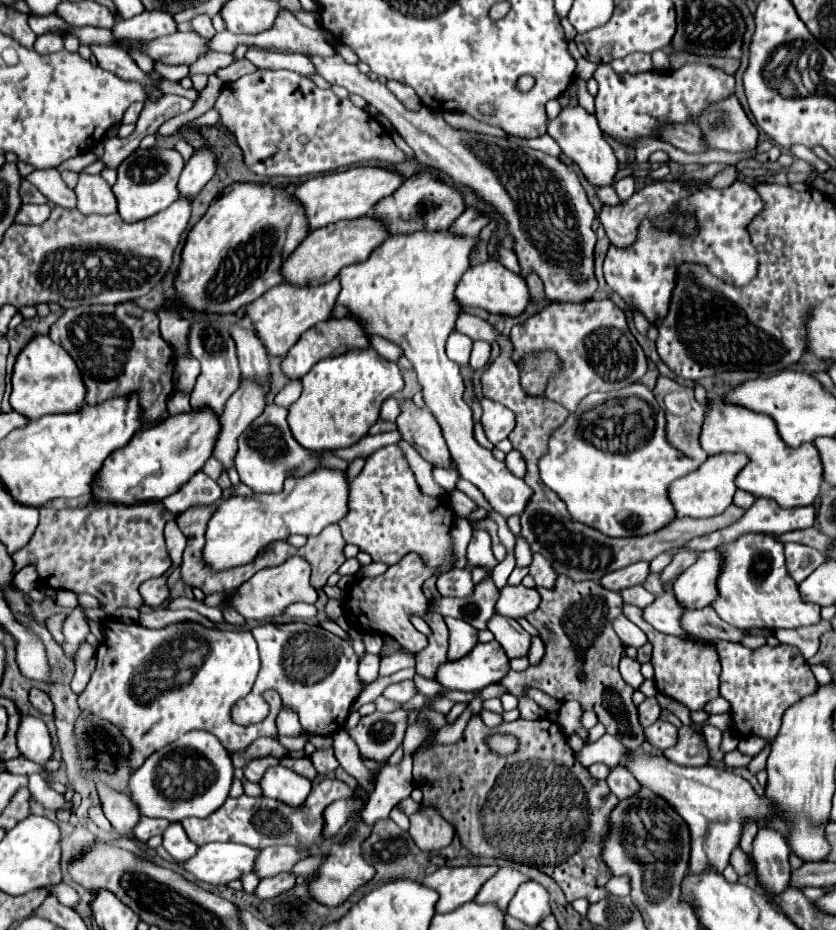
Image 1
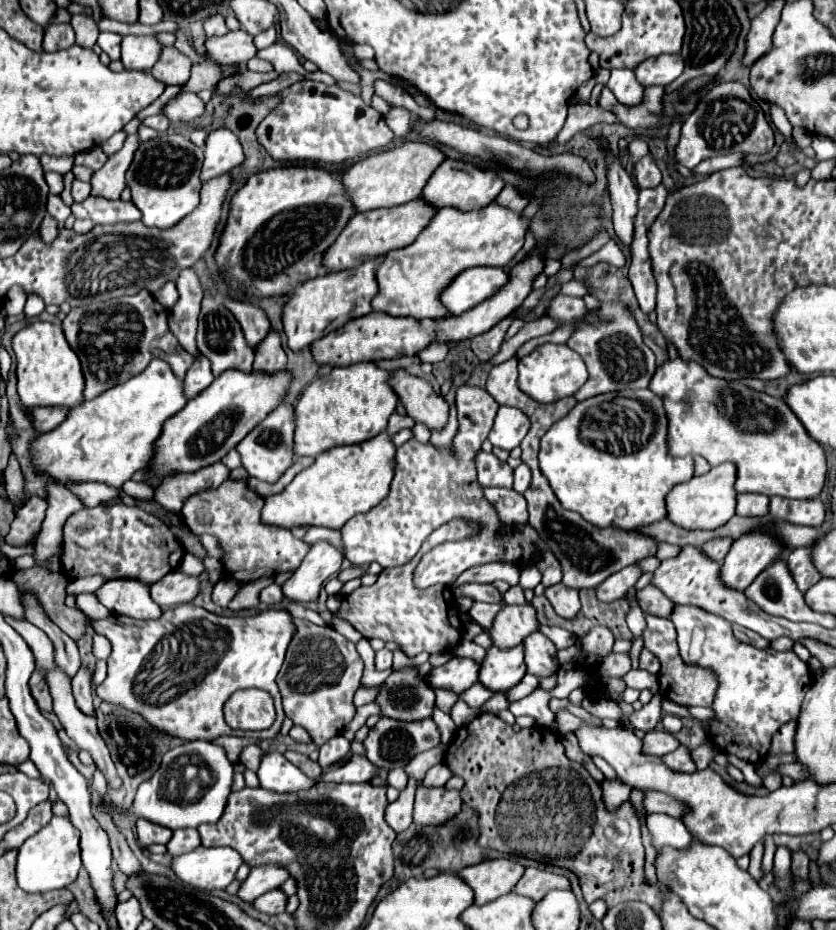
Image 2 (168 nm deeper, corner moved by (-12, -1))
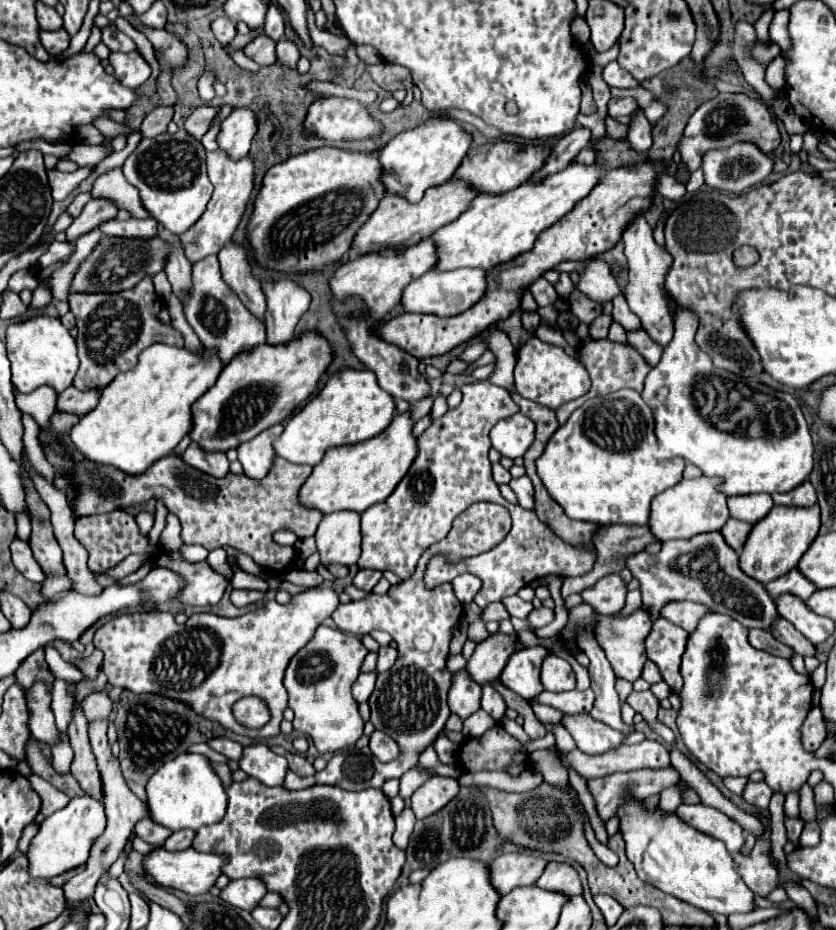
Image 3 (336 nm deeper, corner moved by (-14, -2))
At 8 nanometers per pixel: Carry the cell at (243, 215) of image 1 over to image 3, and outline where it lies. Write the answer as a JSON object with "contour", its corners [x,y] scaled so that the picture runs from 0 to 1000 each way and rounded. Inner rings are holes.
{"contour":[[[380,158],[328,177],[316,188],[297,257],[316,289],[383,291],[416,272],[426,248],[462,210],[450,165]]]}

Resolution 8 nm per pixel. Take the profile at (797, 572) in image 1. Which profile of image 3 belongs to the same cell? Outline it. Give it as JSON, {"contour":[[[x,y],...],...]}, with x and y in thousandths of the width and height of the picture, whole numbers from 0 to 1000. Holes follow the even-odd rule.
{"contour":[[[947,612],[945,616],[916,627],[916,635],[923,644],[928,644],[938,638],[945,638],[945,640],[952,640],[959,646],[964,646],[976,635],[976,631],[955,612]]]}

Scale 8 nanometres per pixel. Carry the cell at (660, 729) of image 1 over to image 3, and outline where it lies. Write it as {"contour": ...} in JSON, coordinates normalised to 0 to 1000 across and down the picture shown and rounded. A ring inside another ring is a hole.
{"contour":[[[775,795],[763,799],[763,801],[749,801],[746,799],[746,801],[742,801],[737,805],[730,805],[720,812],[701,812],[694,805],[687,805],[682,810],[670,808],[670,818],[672,818],[672,825],[677,829],[684,825],[694,835],[701,835],[701,838],[725,835],[725,833],[732,833],[732,831],[749,831],[749,829],[758,829],[758,827],[797,827],[797,825],[804,825],[799,805],[792,799],[775,797]]]}

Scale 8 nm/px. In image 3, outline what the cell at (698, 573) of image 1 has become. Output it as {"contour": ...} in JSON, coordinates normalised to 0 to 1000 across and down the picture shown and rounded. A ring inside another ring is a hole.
{"contour":[[[928,543],[911,562],[904,562],[888,595],[885,595],[885,610],[900,623],[907,623],[911,629],[940,618],[947,614],[969,584],[976,580],[981,569],[981,543],[971,545],[940,545]]]}

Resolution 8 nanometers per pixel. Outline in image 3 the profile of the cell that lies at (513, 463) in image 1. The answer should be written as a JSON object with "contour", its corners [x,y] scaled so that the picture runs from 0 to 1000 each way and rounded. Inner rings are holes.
{"contour":[[[632,511],[620,513],[620,515],[612,515],[610,517],[610,524],[617,530],[617,537],[620,537],[620,543],[622,545],[639,547],[639,524],[636,524],[636,517],[632,515]]]}

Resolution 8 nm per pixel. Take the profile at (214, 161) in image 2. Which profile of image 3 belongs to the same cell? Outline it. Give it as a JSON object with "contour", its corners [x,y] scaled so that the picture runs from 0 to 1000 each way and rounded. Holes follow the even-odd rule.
{"contour":[[[285,115],[266,130],[261,156],[273,167],[278,167],[278,171],[289,171],[299,162],[299,154],[301,147],[306,145],[306,139],[309,137],[306,137],[304,119],[294,115]]]}

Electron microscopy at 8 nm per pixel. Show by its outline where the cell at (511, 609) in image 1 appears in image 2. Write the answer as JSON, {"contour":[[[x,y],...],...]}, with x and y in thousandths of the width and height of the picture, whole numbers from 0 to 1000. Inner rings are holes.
{"contour":[[[636,647],[615,649],[615,652],[608,649],[598,656],[589,677],[584,680],[591,688],[591,695],[612,697],[622,692],[632,682],[644,677],[644,673],[646,669],[641,665],[641,654],[636,652]]]}

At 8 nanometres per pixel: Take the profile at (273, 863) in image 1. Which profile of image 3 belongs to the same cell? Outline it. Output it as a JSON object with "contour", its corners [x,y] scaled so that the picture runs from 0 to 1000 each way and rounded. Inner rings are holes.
{"contour":[[[309,945],[275,947],[263,958],[266,969],[270,969],[273,973],[280,973],[285,977],[294,977],[294,980],[301,980],[316,962],[318,962],[318,954],[313,954],[313,949],[309,949]]]}

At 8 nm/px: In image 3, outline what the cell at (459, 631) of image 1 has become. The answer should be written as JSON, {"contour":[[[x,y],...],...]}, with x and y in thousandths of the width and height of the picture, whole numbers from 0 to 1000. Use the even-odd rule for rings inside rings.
{"contour":[[[555,719],[543,724],[543,734],[536,747],[536,758],[543,769],[548,769],[553,775],[562,771],[567,765],[574,762],[574,749],[574,739],[569,734],[562,734],[562,728]]]}

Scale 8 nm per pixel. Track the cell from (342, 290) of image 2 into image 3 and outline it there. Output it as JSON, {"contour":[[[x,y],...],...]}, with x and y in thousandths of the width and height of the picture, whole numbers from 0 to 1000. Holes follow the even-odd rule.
{"contour":[[[517,255],[505,257],[502,261],[490,266],[464,266],[464,268],[435,272],[435,274],[428,274],[426,278],[419,278],[400,294],[400,298],[395,300],[397,319],[400,324],[404,324],[404,322],[414,322],[414,317],[431,317],[433,322],[438,322],[438,330],[447,334],[447,343],[457,345],[457,341],[471,328],[478,326],[483,309],[490,302],[519,289],[522,283],[524,283],[524,272],[522,272],[522,263]]]}

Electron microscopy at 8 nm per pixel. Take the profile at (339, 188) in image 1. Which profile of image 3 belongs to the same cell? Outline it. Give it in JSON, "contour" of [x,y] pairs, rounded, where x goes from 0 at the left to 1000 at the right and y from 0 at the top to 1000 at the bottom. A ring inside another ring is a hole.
{"contour":[[[514,126],[505,134],[481,141],[455,162],[455,175],[459,180],[457,195],[462,199],[462,205],[481,210],[490,214],[490,218],[498,218],[500,214],[505,214],[512,201],[529,199],[543,190],[562,156],[565,145],[536,126]]]}

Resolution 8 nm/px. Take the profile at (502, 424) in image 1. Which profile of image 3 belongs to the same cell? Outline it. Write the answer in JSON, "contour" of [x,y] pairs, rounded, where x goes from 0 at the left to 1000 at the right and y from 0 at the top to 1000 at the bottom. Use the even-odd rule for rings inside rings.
{"contour":[[[624,444],[612,446],[610,451],[600,451],[586,463],[586,472],[589,472],[589,481],[600,491],[610,491],[610,494],[624,491],[627,485],[639,474],[639,453]]]}

